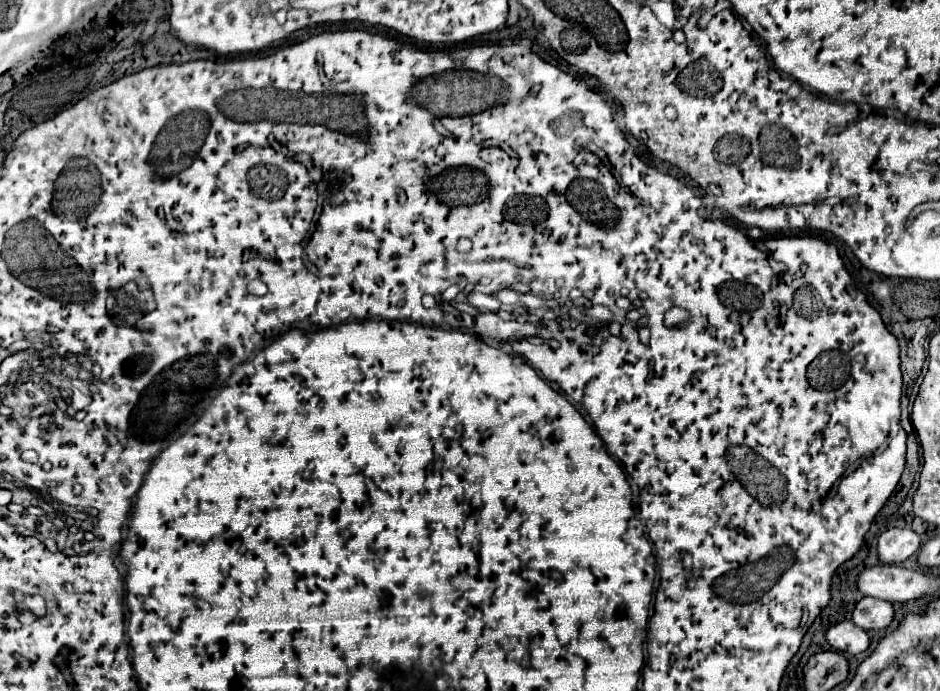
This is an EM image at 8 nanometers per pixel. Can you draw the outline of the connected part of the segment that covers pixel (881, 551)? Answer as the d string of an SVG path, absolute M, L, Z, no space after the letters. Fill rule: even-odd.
M889 528L879 536L877 554L883 564L899 564L913 556L921 546L919 534L909 528Z

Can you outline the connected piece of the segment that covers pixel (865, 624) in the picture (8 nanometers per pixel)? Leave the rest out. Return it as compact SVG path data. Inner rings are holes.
M861 598L851 620L863 630L881 630L893 620L893 604L877 598Z

